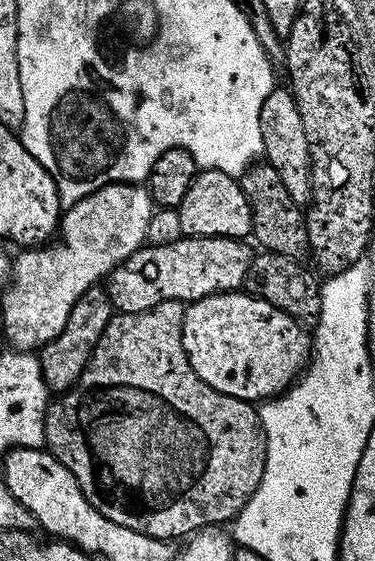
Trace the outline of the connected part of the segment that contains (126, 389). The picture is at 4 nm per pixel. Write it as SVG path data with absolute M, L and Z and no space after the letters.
M176 299L163 301L139 313L114 313L107 329L103 329L103 337L99 337L79 381L72 391L64 392L58 398L61 399L58 403L50 402L45 413L44 446L50 455L55 456L72 473L75 481L79 481L87 501L91 501L91 505L95 505L95 509L99 509L103 517L111 517L115 525L123 525L127 529L135 529L135 533L166 541L184 540L198 531L213 529L236 519L255 489L259 489L259 481L263 481L265 468L265 430L261 428L258 408L248 399L231 397L227 393L219 393L219 389L211 389L211 385L207 385L207 381L203 381L203 377L199 377L199 373L191 369L191 361L183 349L185 309L186 304Z

